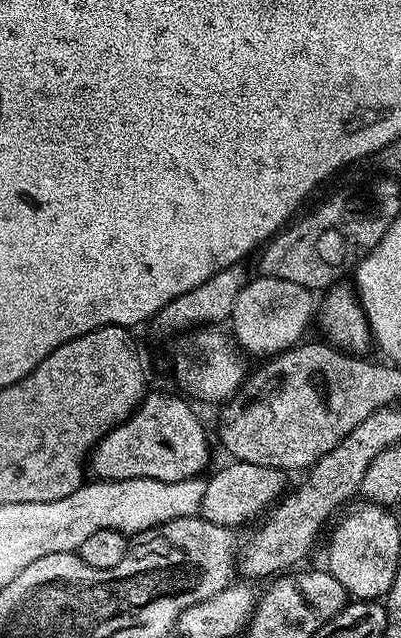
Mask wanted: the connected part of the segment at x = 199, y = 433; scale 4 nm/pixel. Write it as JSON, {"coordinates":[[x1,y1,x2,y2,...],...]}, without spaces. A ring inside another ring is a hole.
{"coordinates":[[149,393,140,407,125,422,96,443,90,455,90,470,106,482,149,478,177,482,199,478,208,466,208,434,192,411,193,403,176,394]]}

